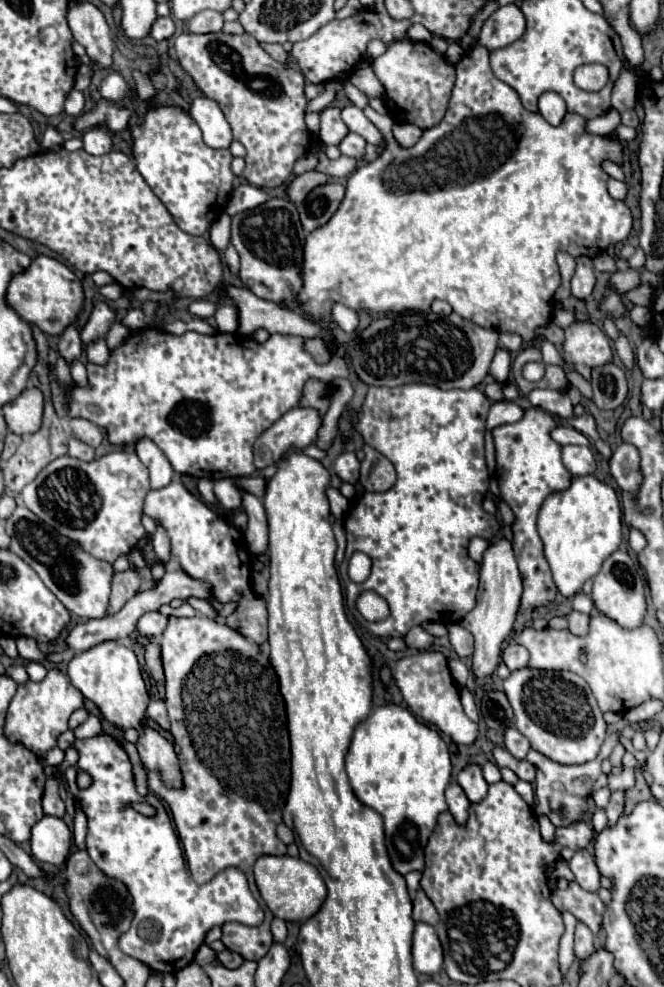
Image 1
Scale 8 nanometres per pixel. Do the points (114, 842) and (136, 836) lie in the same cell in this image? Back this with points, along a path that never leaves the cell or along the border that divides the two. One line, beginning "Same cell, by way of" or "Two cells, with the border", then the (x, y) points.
Same cell, by way of (125, 838)

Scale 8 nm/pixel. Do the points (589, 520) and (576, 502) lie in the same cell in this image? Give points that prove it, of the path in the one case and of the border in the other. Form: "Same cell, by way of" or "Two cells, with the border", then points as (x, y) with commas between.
Same cell, by way of (593, 519)

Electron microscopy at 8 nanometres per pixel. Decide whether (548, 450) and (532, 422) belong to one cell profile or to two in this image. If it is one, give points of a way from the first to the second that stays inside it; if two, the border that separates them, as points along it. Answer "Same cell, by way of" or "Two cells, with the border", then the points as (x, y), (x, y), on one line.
Same cell, by way of (542, 442)

